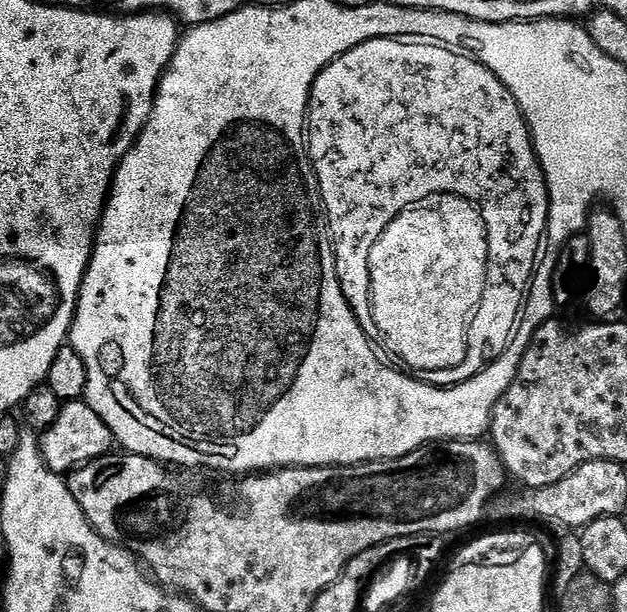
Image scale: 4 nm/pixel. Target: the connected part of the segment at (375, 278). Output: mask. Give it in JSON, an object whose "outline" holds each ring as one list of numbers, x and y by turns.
{"outline":[[440,193,431,195,411,207,407,207,397,218,389,222,387,231,379,235,375,247,371,247,371,259,369,260,369,274,371,275,371,303,373,304,373,329,381,336,381,341,402,361,402,366,416,371,443,371,444,369,454,369,463,363,465,352,467,351,467,335,469,334,469,321,473,313,479,307,483,299,483,291,487,283,487,271,489,270,489,244,487,243,487,231,483,223,483,215,480,209,473,202,456,197,450,193]]}

